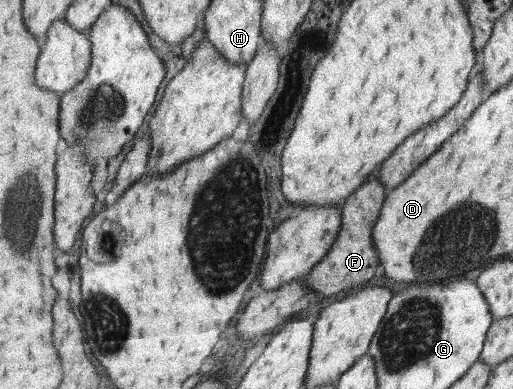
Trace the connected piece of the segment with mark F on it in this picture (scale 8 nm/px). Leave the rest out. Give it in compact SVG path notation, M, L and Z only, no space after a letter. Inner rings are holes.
M370 181L358 193L353 193L350 201L342 205L342 227L333 248L325 259L318 263L307 278L308 288L321 297L333 297L338 293L356 291L360 285L371 282L380 276L379 255L373 240L373 229L381 216L382 206L387 198L387 191L381 181Z

